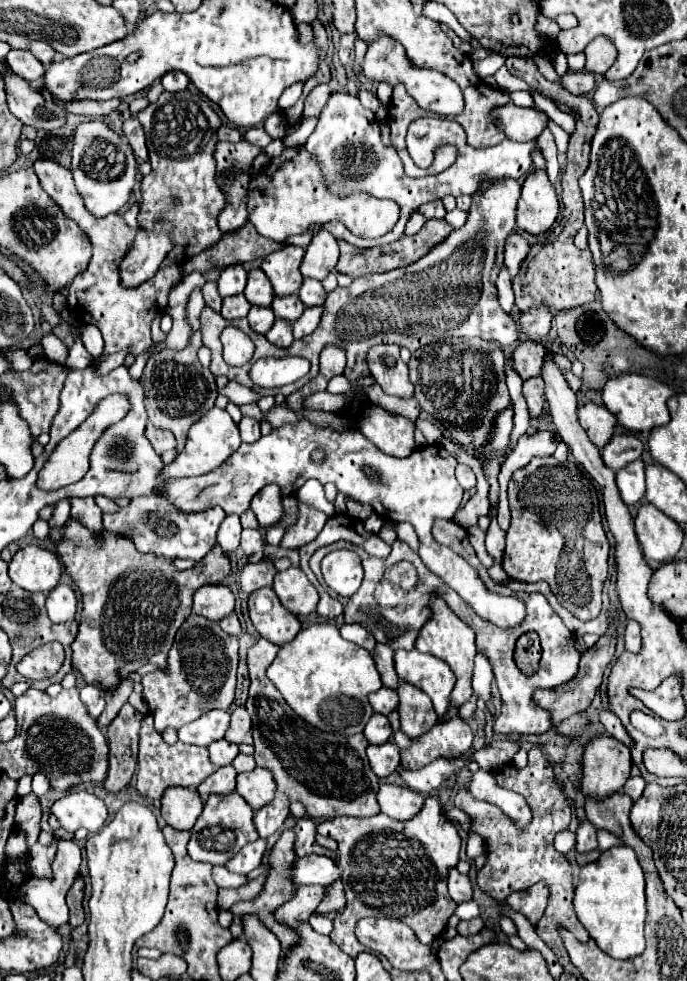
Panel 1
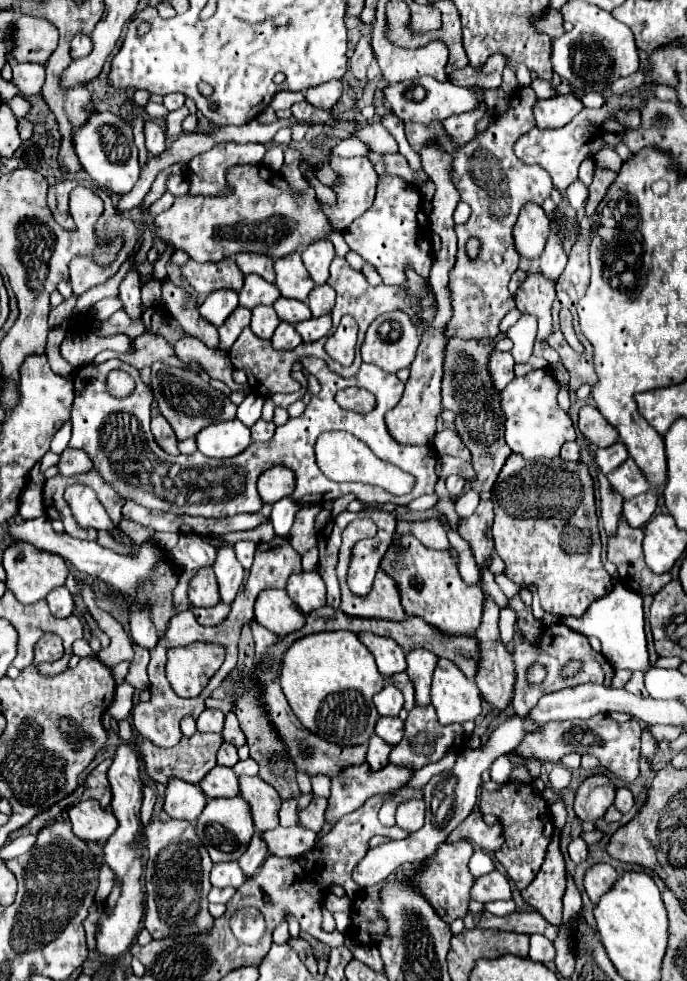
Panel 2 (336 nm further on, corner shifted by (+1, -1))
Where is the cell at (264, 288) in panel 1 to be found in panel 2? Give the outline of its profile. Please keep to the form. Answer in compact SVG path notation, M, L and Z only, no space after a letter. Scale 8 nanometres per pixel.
M248 274L244 278L244 286L240 290L240 306L244 308L256 308L260 304L274 304L278 300L280 292L274 284L266 282L264 278L258 278L256 274Z

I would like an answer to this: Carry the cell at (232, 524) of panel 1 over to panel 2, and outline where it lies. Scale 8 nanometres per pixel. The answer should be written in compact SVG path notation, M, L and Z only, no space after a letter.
M232 546L220 548L212 568L214 568L214 574L220 584L220 598L222 598L222 602L230 604L236 598L240 584L244 580L244 568L240 566L240 562L236 558L234 548Z

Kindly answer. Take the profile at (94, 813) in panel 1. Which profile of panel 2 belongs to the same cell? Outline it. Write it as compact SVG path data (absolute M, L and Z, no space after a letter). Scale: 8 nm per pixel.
M94 800L74 804L68 810L68 816L72 822L72 832L86 842L106 842L118 826L114 814L102 810L100 804Z

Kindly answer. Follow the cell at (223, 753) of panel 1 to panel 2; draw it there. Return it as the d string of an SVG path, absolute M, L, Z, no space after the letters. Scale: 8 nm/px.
M222 742L220 750L218 750L218 764L220 766L234 766L238 762L238 754L236 754L236 746L230 746L228 742Z

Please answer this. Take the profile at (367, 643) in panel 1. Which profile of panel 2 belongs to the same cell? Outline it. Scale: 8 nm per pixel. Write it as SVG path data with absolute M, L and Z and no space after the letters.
M370 632L358 634L358 638L372 652L372 656L376 660L376 666L378 666L382 676L392 676L396 672L406 670L404 652L402 652L402 648L396 642L392 642L390 638L382 638L382 636L370 634Z

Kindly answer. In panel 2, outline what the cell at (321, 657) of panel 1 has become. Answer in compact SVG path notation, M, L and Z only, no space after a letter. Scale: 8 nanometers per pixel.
M340 630L302 636L282 658L280 684L292 712L310 732L342 746L368 744L378 720L372 696L384 688L384 678L370 650L354 632Z

